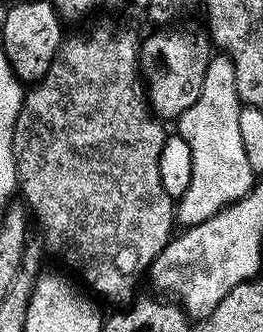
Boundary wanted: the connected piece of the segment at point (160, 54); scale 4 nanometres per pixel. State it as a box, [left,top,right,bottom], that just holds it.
[139,28,213,120]

